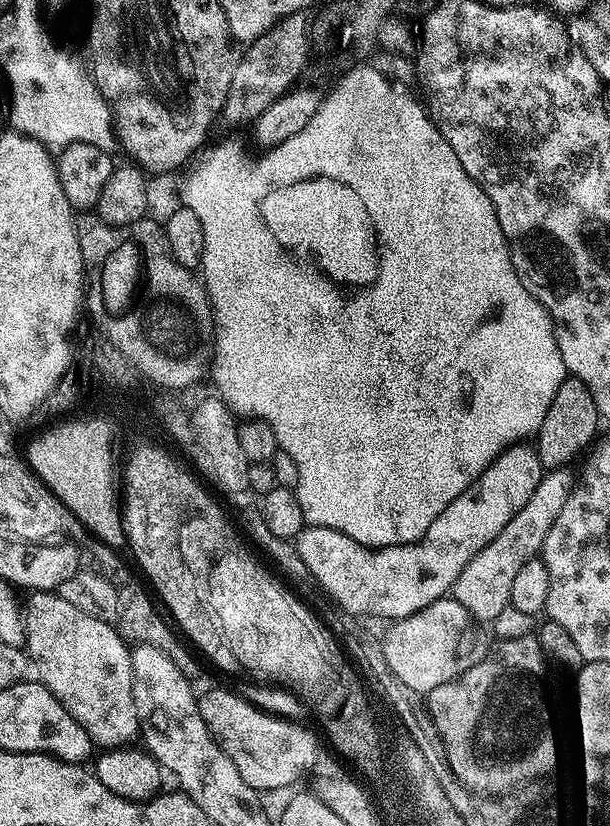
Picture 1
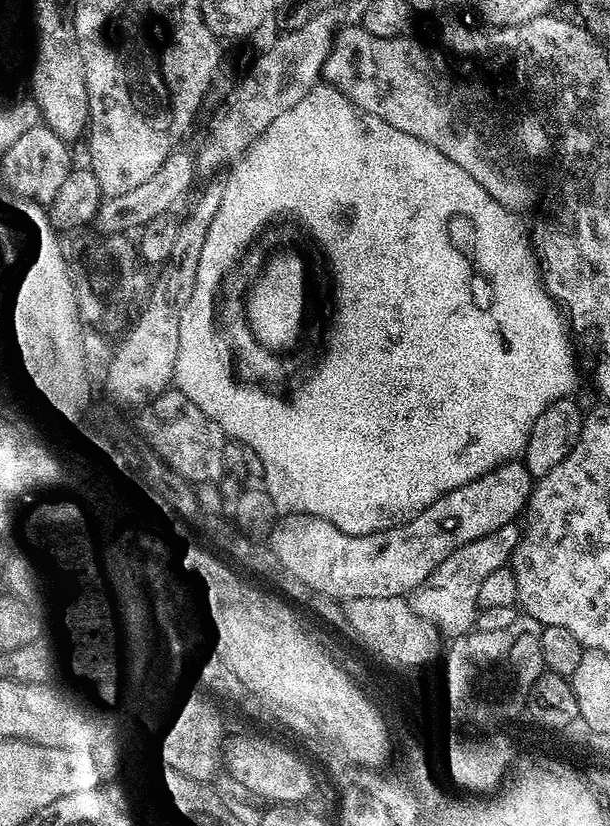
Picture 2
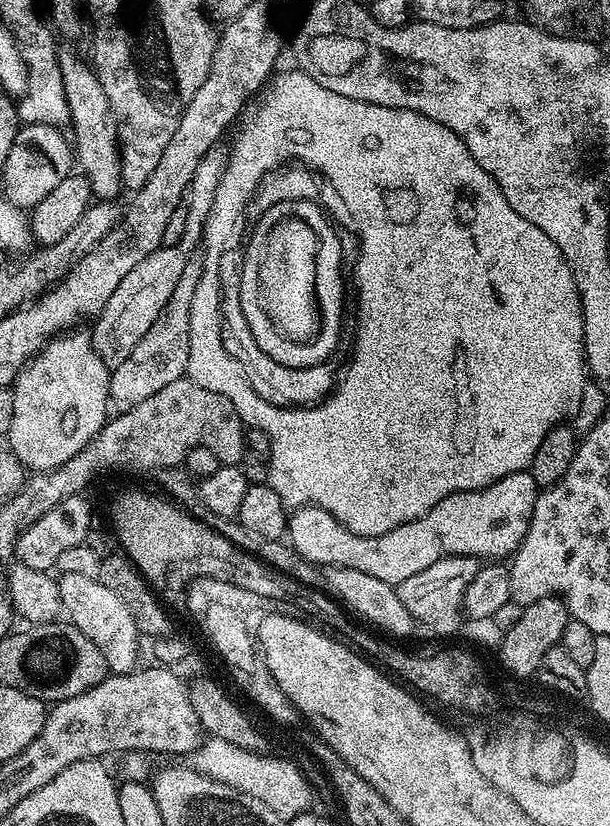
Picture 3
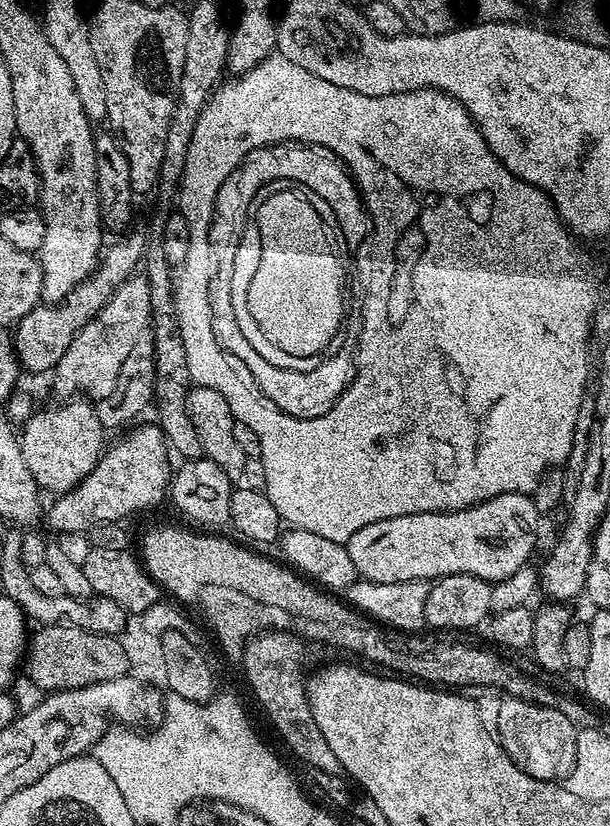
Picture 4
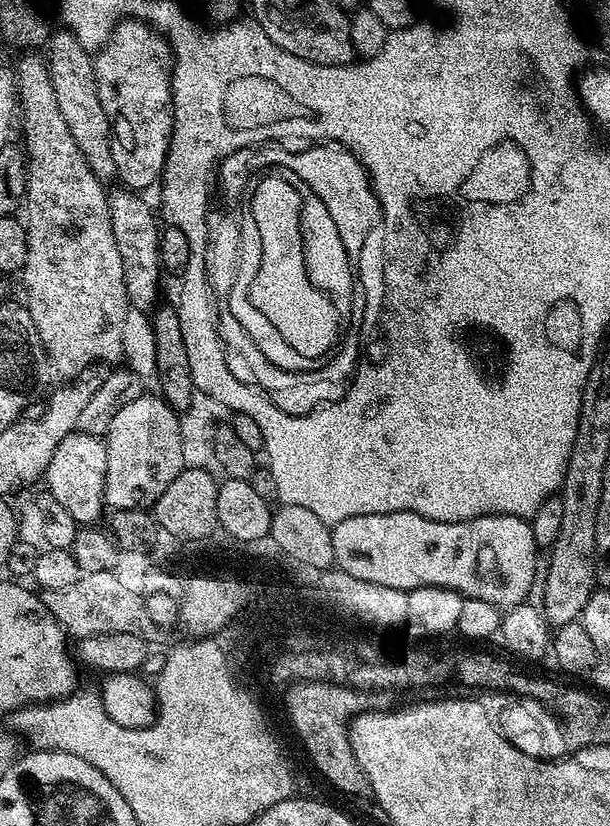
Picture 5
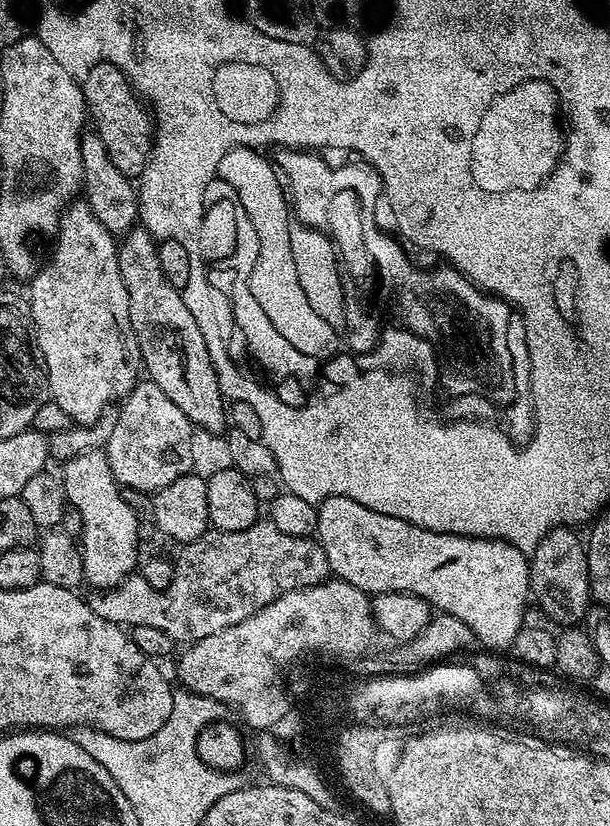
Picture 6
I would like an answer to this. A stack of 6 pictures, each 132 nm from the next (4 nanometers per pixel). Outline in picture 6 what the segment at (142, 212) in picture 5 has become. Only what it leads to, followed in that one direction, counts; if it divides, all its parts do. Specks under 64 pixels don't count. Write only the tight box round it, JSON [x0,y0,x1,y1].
[116,226,226,433]

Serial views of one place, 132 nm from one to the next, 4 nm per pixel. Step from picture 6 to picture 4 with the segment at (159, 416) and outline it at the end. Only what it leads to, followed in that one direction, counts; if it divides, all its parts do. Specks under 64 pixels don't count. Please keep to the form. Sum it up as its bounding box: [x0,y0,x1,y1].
[74,422,174,523]

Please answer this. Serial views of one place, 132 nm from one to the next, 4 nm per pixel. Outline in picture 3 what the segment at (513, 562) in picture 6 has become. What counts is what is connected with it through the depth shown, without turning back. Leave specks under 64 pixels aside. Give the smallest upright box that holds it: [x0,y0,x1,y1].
[287,470,537,586]

